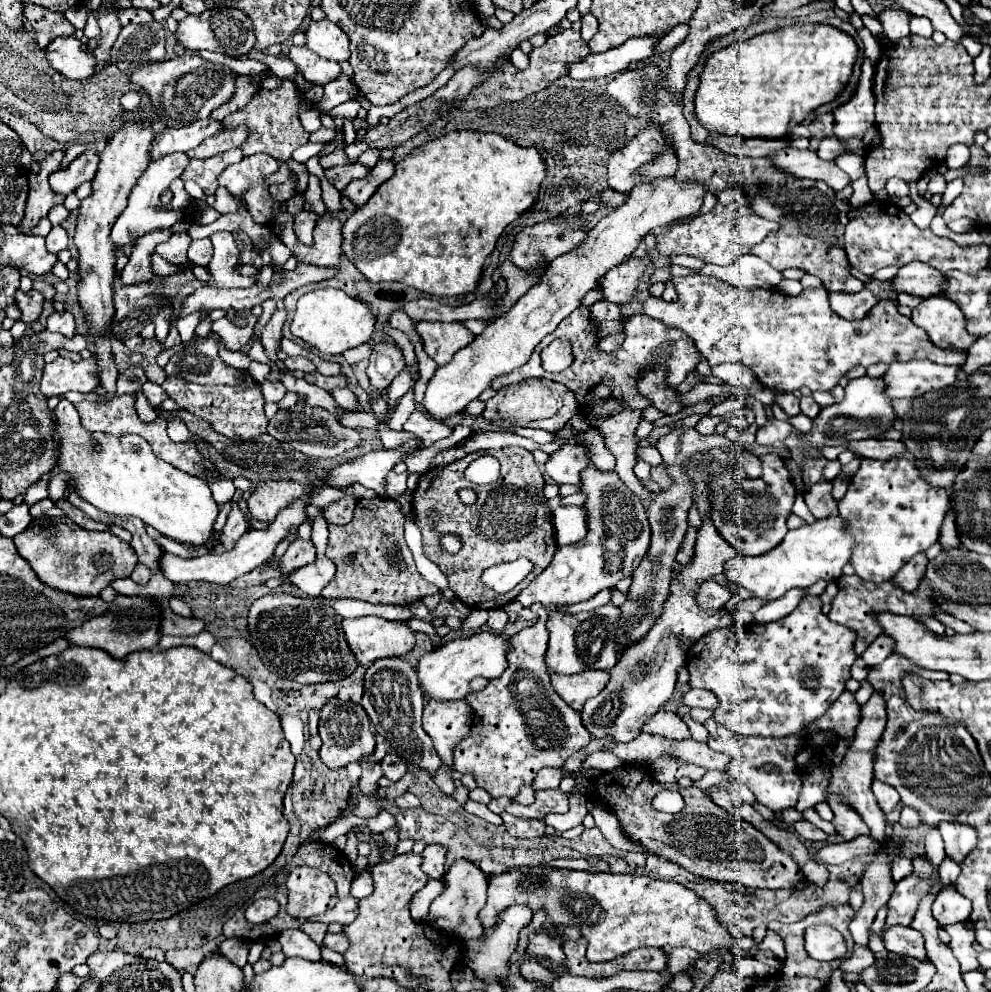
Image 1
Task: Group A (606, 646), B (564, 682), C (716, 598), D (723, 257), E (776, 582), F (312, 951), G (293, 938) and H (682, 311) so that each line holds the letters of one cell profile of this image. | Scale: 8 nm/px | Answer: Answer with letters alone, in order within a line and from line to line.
A
B
C
D
E
F G
H

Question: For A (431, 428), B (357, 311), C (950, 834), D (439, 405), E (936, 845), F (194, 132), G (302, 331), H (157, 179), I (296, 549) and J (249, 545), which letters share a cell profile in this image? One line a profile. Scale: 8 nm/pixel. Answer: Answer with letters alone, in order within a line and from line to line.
A
B G
C
D
E
F
H
I
J

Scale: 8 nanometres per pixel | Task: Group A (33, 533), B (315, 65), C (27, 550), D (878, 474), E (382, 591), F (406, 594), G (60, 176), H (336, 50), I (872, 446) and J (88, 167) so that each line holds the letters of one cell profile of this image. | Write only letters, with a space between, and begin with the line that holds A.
A C
B
D
E F
G J
H
I

